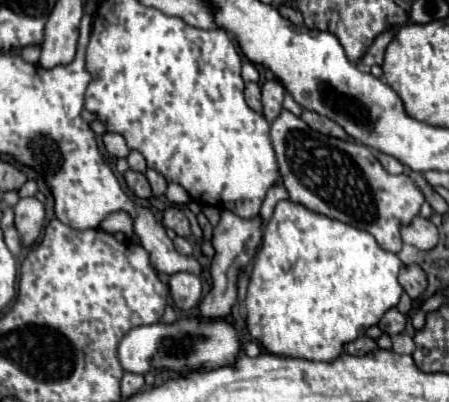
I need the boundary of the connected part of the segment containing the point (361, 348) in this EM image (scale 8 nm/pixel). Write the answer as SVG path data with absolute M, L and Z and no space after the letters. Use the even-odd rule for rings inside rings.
M360 336L358 340L344 346L344 352L352 354L352 356L364 356L366 352L372 352L372 350L376 350L376 342L368 336Z

